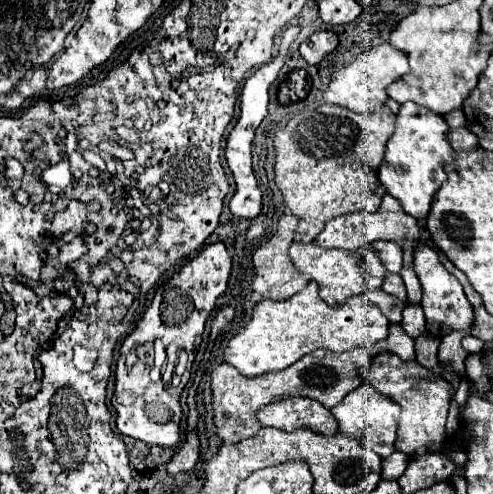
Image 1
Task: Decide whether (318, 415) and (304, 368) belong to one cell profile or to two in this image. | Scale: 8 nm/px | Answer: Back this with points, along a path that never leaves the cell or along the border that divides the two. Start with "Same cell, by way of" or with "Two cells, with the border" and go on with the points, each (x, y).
Two cells, with the border (262, 426), (257, 417), (259, 409), (287, 397), (315, 399), (323, 407), (331, 410)

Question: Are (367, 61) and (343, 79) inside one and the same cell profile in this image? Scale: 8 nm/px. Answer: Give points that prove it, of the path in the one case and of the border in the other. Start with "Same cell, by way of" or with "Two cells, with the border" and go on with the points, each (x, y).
Same cell, by way of (354, 70)

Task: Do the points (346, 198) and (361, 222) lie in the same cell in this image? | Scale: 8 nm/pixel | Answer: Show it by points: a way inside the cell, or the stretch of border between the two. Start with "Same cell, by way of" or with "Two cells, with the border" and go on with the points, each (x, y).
Two cells, with the border (321, 233), (325, 225), (335, 217), (354, 213), (355, 211), (377, 211), (381, 206), (382, 198), (386, 194)

